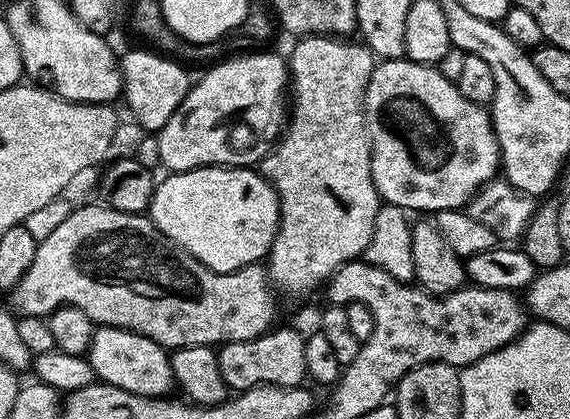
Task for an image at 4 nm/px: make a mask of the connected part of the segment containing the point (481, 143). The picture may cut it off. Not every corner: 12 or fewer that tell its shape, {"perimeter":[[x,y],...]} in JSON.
{"perimeter":[[440,67],[365,91],[377,193],[436,214],[498,175],[493,117]]}

